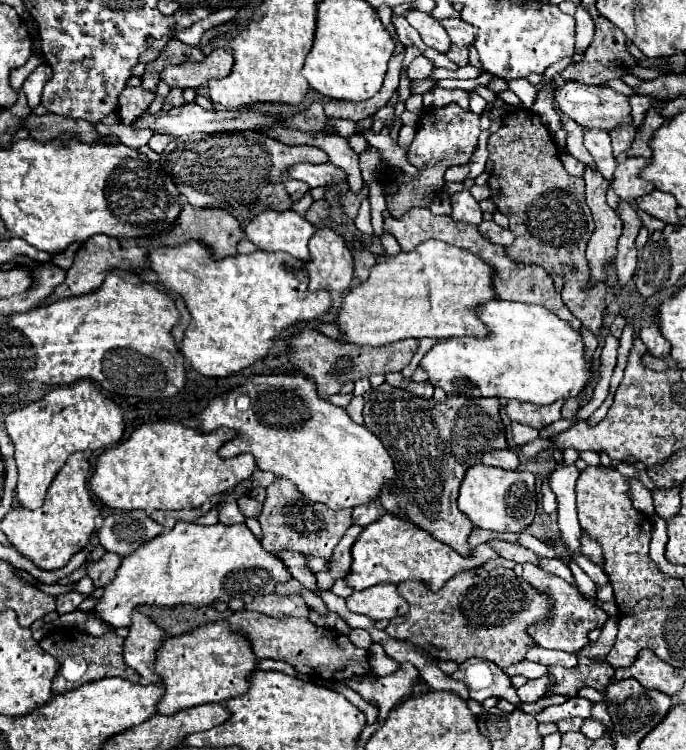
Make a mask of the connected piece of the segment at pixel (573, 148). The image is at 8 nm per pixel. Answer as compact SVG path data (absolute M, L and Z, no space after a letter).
M558 111L560 113L560 117L562 117L562 121L564 121L564 125L566 125L566 129L568 129L568 151L578 159L578 161L582 161L586 167L590 167L590 169L594 169L596 171L596 165L594 165L594 161L592 161L592 155L584 149L584 145L582 145L582 137L584 137L584 129L582 127L578 127L570 117L566 117L562 111Z

